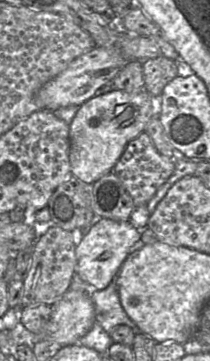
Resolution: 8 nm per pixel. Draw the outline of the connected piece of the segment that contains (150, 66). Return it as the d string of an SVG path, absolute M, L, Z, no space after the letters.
M165 56L143 61L145 89L152 96L161 96L164 87L178 76L178 65L175 60Z

